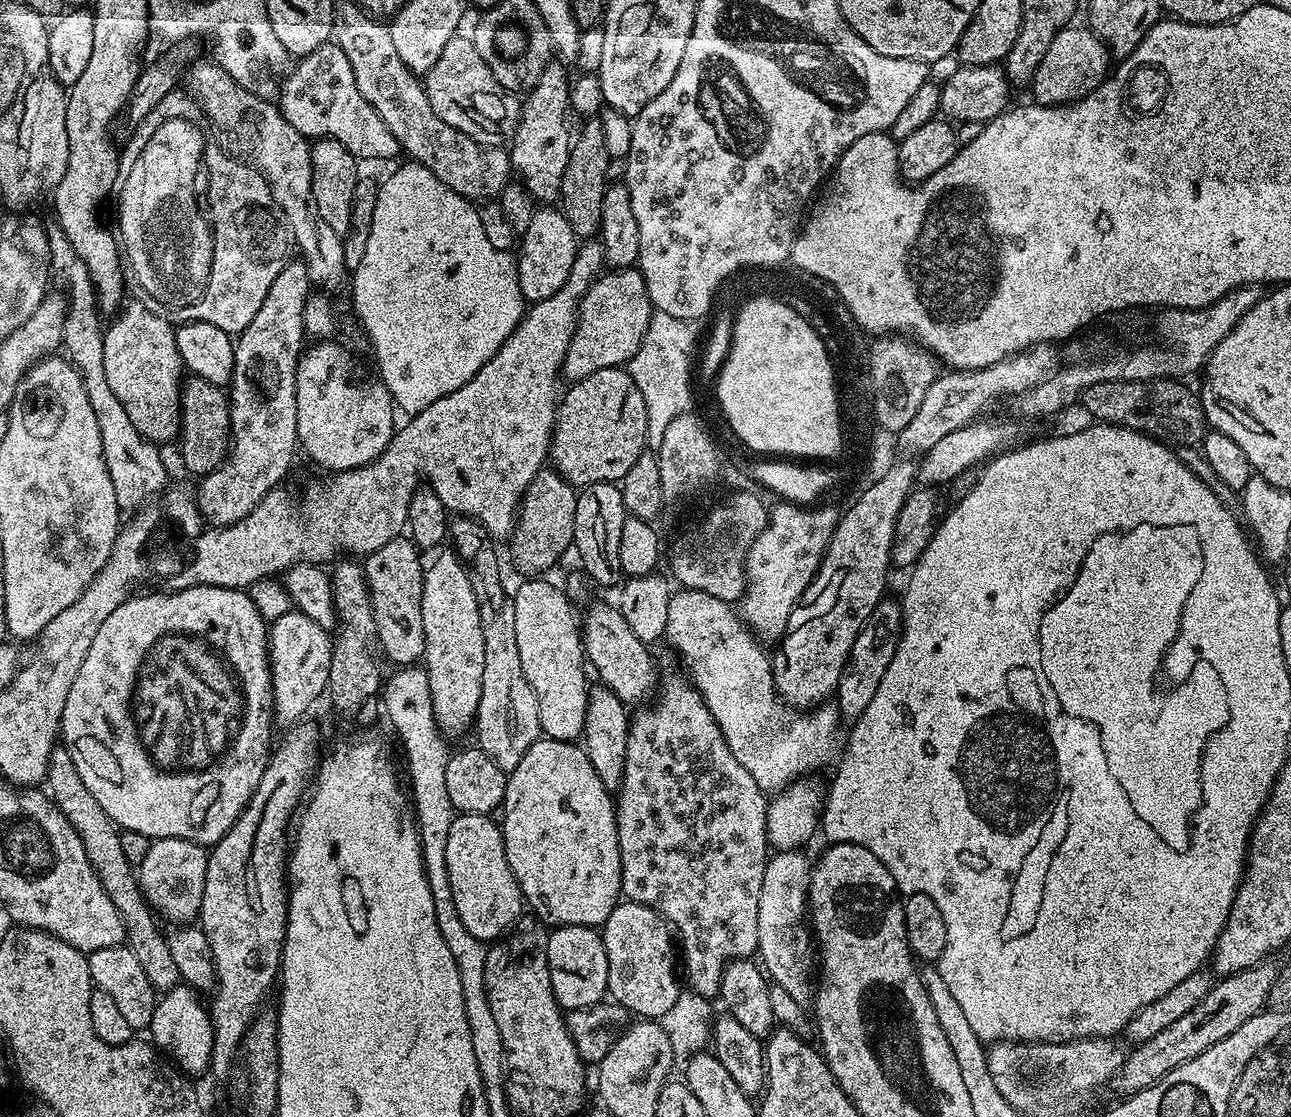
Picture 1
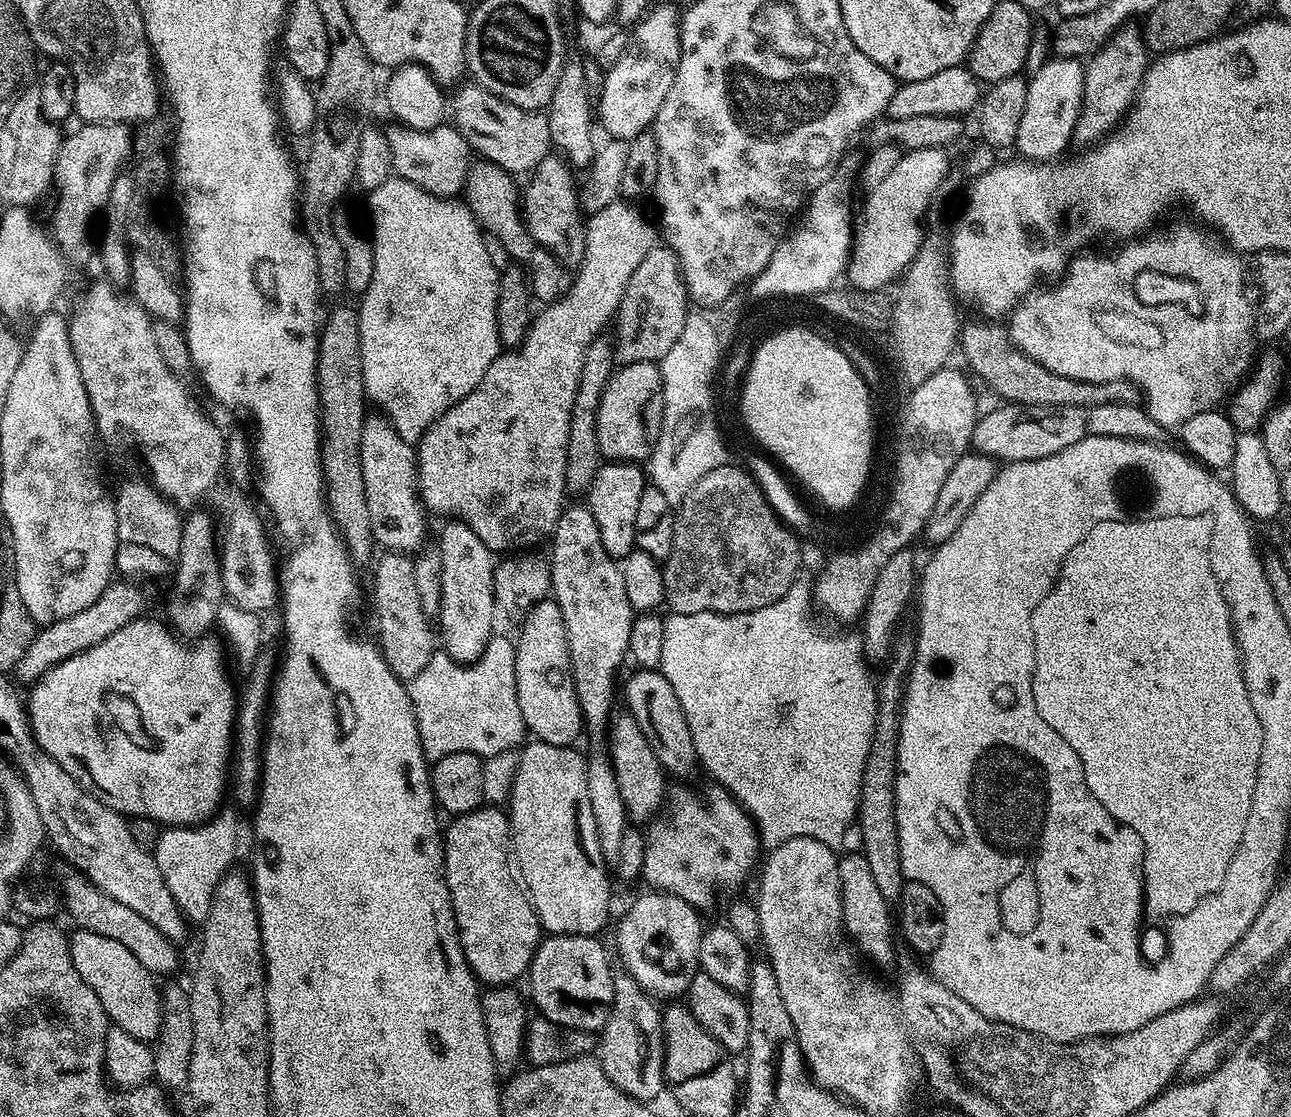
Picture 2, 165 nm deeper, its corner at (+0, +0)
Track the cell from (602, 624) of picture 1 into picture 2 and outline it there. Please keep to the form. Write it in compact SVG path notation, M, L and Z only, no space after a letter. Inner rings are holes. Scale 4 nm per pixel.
M636 670L633 673L633 676L625 682L624 688L622 684L622 700L628 703L625 704L627 712L632 715L634 722L638 722L638 730L642 730L642 734L646 734L646 738L650 741L650 750L654 750L654 754L663 766L665 773L671 777L672 775L694 775L696 768L698 772L694 738L690 734L690 726L686 726L686 714L682 714L682 706L678 703L678 698L670 687L670 682L666 682L666 678L658 670Z

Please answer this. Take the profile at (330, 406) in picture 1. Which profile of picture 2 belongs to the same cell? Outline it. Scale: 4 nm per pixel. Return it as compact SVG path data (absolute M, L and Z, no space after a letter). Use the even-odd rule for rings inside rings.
M375 415L365 419L360 443L362 482L366 482L372 538L379 547L381 544L381 549L412 554L425 547L429 519L416 487L416 450L392 429L387 418Z

